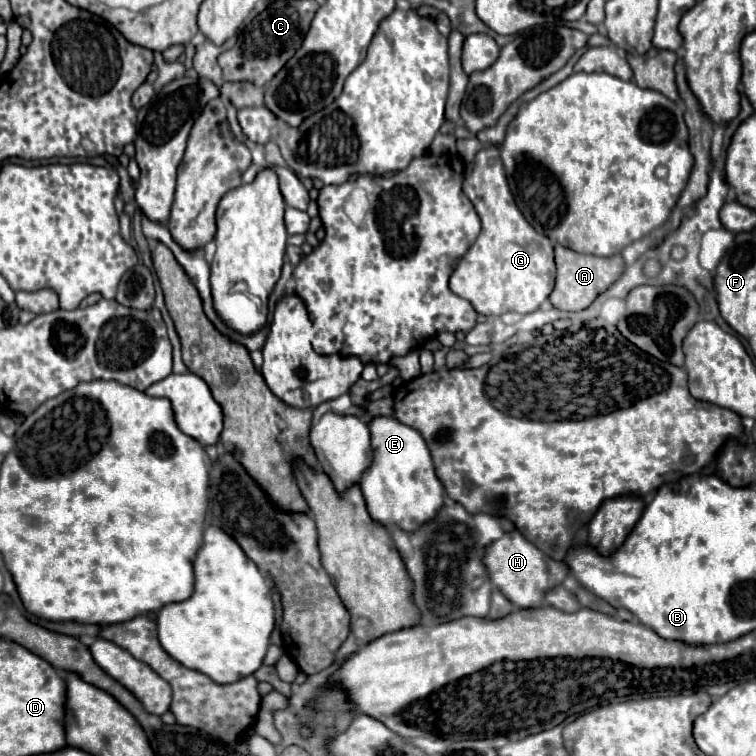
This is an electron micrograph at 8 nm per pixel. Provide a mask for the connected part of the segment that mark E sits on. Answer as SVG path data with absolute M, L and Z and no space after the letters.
M375 416L369 422L369 430L373 464L363 472L359 482L369 514L385 526L397 524L405 532L413 532L423 522L431 520L443 506L443 484L437 480L431 452L423 436L415 428L401 424L397 418Z

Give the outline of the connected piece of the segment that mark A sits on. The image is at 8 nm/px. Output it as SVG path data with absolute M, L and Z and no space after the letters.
M555 244L555 264L557 264L557 280L551 292L551 304L559 310L571 310L571 312L587 308L625 270L625 262L621 254L603 258L603 256L593 256L593 254L579 254L561 244Z

